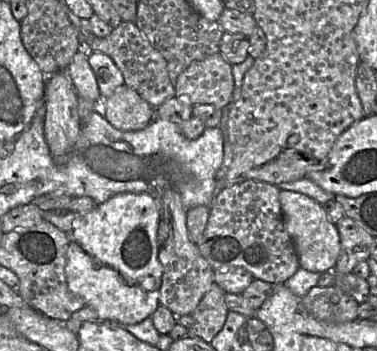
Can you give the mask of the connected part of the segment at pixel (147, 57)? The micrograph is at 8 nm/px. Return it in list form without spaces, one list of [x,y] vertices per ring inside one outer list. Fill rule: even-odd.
[[[121,22],[105,38],[88,39],[81,32],[81,40],[86,41],[93,52],[110,56],[123,74],[124,85],[134,89],[154,109],[175,96],[175,88],[167,72],[168,61],[152,47],[135,22]]]

